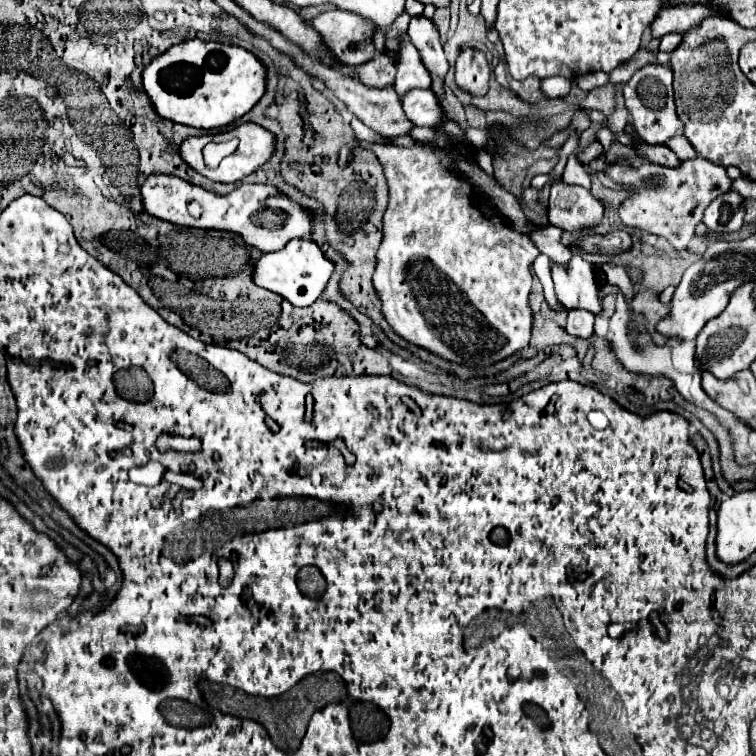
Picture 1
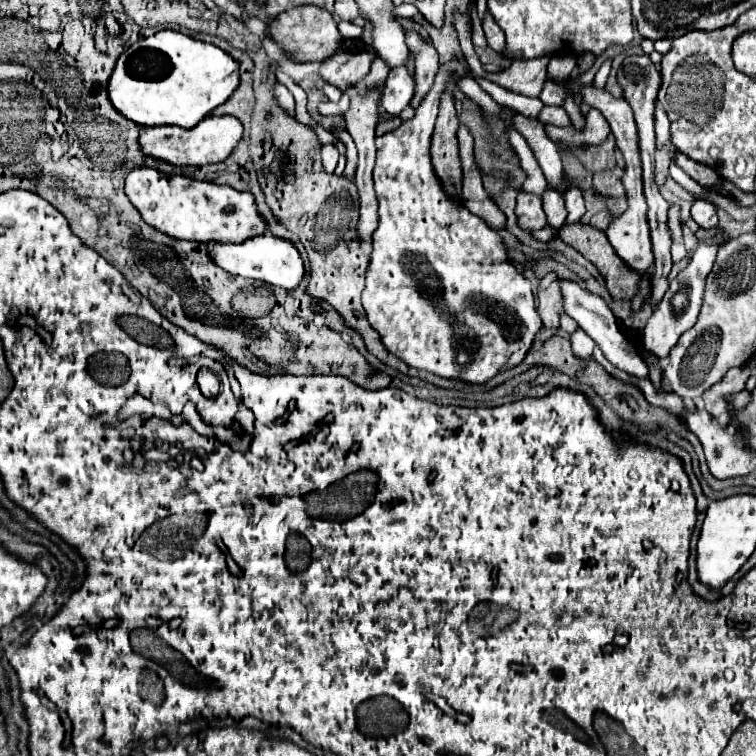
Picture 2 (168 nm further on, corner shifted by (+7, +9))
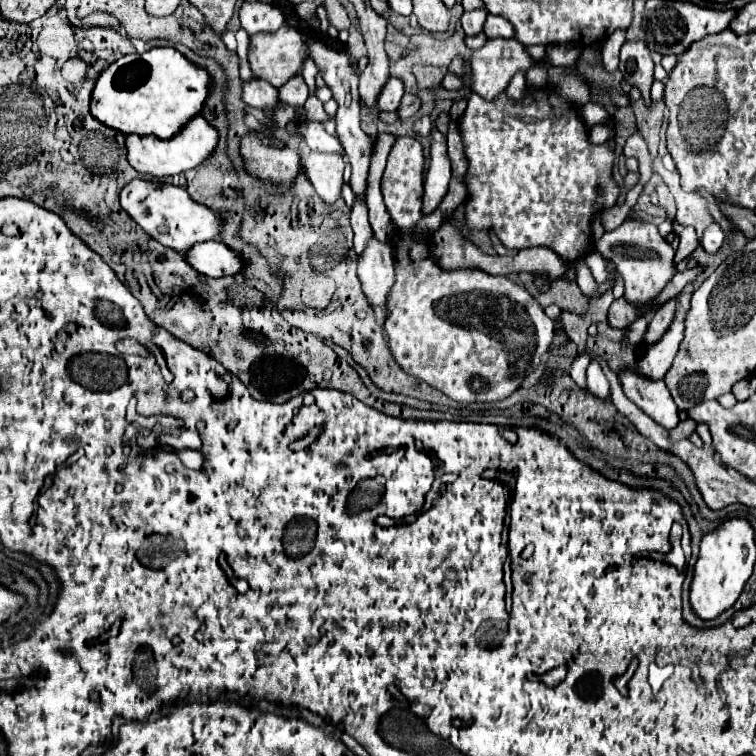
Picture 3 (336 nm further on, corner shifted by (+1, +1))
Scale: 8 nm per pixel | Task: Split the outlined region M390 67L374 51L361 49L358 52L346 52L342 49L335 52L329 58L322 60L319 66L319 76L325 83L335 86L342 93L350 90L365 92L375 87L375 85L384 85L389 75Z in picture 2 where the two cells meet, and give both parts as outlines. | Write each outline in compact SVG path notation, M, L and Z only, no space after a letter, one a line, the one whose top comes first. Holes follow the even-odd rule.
M363 48L358 52L346 52L340 49L321 61L319 76L342 93L349 92L369 74L375 56L375 50L367 51Z
M376 54L374 62L371 64L371 69L369 74L363 78L356 87L354 91L365 92L375 87L375 85L384 85L384 82L389 75L390 67L387 63L381 59L379 55Z

